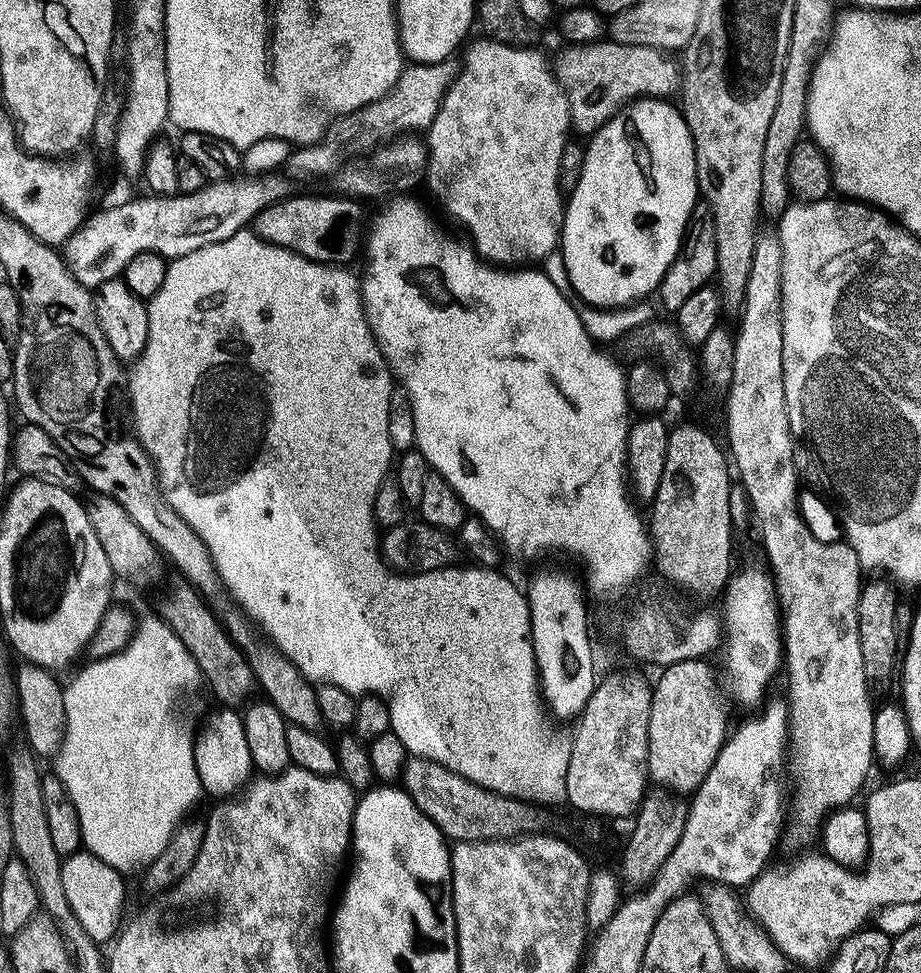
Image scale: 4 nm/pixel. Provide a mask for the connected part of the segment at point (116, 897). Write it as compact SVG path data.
M87 850L63 857L60 873L62 887L66 889L66 902L70 902L74 918L82 922L82 930L90 939L101 946L107 945L117 935L120 915L124 912L125 877L117 868L111 868L106 862L102 862L102 858Z

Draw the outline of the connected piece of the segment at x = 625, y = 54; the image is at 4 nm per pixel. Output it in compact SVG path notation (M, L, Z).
M604 38L590 44L574 44L565 47L565 52L554 60L556 80L568 99L570 110L570 125L573 133L581 132L584 138L591 137L607 120L628 107L634 100L645 98L672 98L680 90L681 65L671 60L667 51L650 46L626 46L614 44L611 39Z

